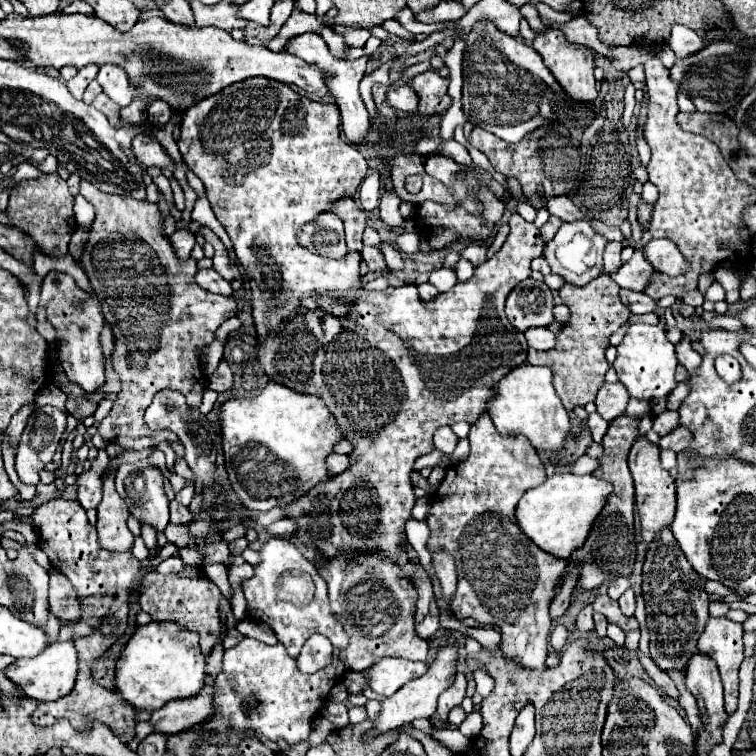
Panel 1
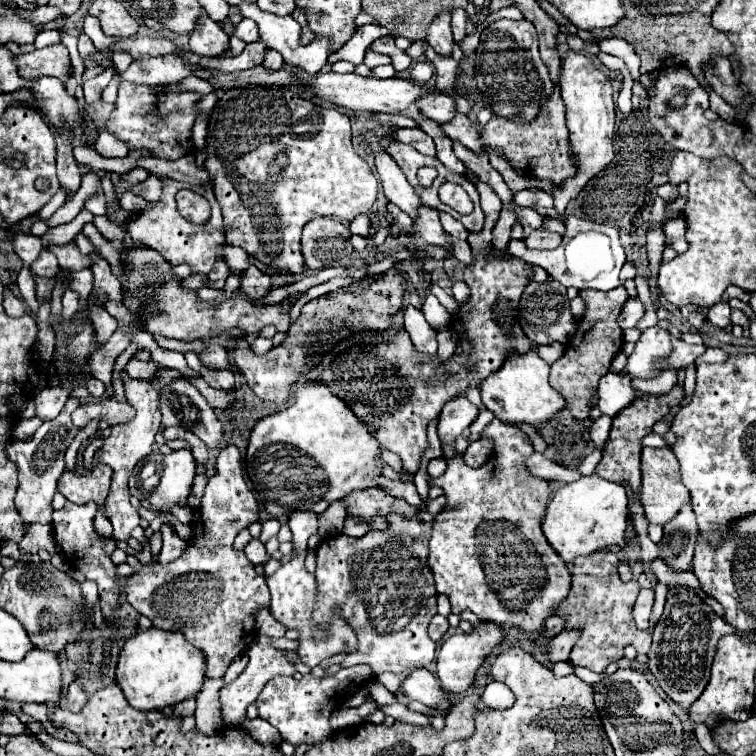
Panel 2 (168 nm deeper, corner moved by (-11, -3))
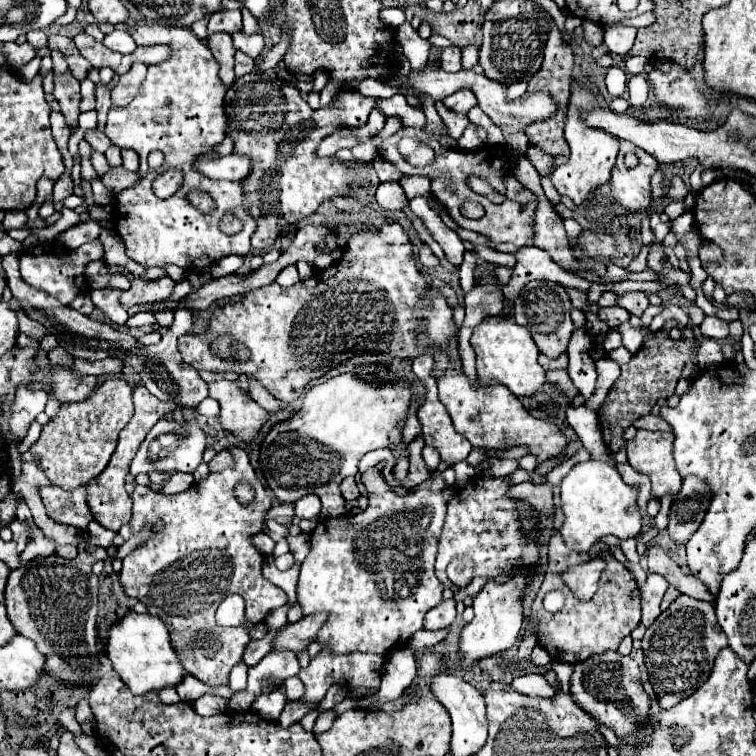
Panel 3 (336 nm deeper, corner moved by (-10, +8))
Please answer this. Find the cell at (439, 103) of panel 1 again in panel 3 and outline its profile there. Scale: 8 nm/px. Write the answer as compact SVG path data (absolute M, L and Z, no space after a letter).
M468 125L468 129L465 129L457 140L457 146L464 151L480 151L484 147L484 143L480 141L480 137L476 133L476 125Z

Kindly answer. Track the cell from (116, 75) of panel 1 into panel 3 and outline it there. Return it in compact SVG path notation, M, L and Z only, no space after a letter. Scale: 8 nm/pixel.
M114 29L110 35L104 37L102 43L104 43L106 47L118 51L118 53L132 53L132 51L136 49L132 37L130 37L124 29Z

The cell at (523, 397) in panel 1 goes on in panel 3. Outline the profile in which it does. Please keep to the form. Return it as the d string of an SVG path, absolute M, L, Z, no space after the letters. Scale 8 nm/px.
M508 283L504 289L504 297L508 303L508 311L504 315L496 315L496 317L486 317L480 325L474 327L474 335L472 335L472 347L476 351L476 369L478 369L478 379L482 383L490 383L490 381L498 381L502 385L506 385L516 397L524 397L524 395L532 395L534 391L538 391L544 383L544 369L538 365L538 347L530 337L530 331L526 327L520 327L514 317L512 317L512 305L520 293L520 289L512 289L512 283Z

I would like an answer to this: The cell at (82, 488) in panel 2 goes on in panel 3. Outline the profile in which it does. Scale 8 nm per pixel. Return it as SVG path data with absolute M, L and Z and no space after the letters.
M108 379L82 403L62 405L56 417L44 427L40 439L30 447L30 453L38 457L38 467L44 471L50 483L70 491L86 481L98 477L108 465L118 443L119 433L134 413L132 389L122 379Z

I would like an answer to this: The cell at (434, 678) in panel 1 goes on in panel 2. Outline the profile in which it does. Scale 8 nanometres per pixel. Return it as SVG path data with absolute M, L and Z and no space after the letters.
M483 622L471 634L457 632L457 636L449 636L443 642L441 652L439 652L439 658L437 658L437 674L439 674L441 688L445 690L445 694L447 696L457 696L457 694L465 692L473 684L473 678L475 678L479 666L483 664L483 658L487 658L489 654L495 654L497 652L495 646L503 638L505 638L503 630L497 624L487 624L487 622Z

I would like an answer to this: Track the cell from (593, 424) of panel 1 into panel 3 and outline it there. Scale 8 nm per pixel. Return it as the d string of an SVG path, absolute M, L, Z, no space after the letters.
M606 357L598 359L594 365L596 365L596 373L598 373L596 391L594 391L594 395L586 401L586 407L592 409L592 411L598 411L598 409L600 409L600 403L606 399L606 393L608 393L610 387L612 387L612 381L620 375L620 367L618 367L614 361L606 359Z

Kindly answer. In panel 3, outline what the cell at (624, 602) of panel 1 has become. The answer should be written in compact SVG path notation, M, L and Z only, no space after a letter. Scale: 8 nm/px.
M648 573L644 587L640 587L640 591L642 591L642 625L650 627L656 621L656 617L660 615L660 601L662 601L662 595L666 593L668 585L670 583L662 575Z

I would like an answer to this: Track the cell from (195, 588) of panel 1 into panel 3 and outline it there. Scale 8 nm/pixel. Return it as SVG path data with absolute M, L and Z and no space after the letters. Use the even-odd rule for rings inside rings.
M234 447L234 449L230 449L230 453L236 459L234 469L222 469L222 471L210 473L204 481L194 483L184 493L164 495L164 493L156 493L156 491L144 487L144 485L134 487L134 491L130 495L132 503L134 503L134 511L132 511L132 519L130 519L132 535L140 533L146 525L150 525L152 531L150 531L148 539L124 559L124 567L120 571L120 583L124 587L124 593L128 597L142 601L148 607L150 615L156 615L166 623L166 627L170 631L172 647L178 653L178 659L182 661L182 667L186 669L186 673L194 675L196 679L200 679L202 683L212 685L212 687L228 685L228 675L230 675L232 667L242 661L242 653L244 653L246 645L250 643L248 631L244 627L216 625L214 613L216 613L218 605L224 601L224 597L228 597L232 593L242 595L246 601L246 621L250 621L250 623L262 623L274 609L282 607L288 601L286 593L262 575L264 555L252 543L252 537L262 533L262 529L264 529L264 515L272 507L272 499L266 495L265 486L254 473L247 452ZM238 481L246 481L256 487L256 499L250 505L242 505L236 501L234 485ZM158 521L164 521L160 533L154 531Z

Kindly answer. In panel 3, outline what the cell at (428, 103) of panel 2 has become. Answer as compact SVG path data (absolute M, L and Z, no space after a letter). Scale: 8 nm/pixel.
M462 89L458 93L452 93L444 99L444 105L456 113L468 113L476 105L476 95L470 89Z

